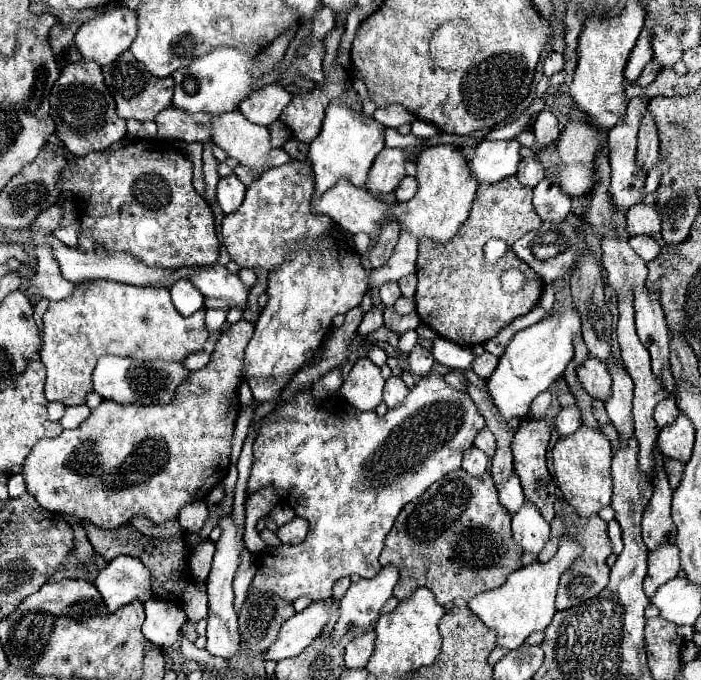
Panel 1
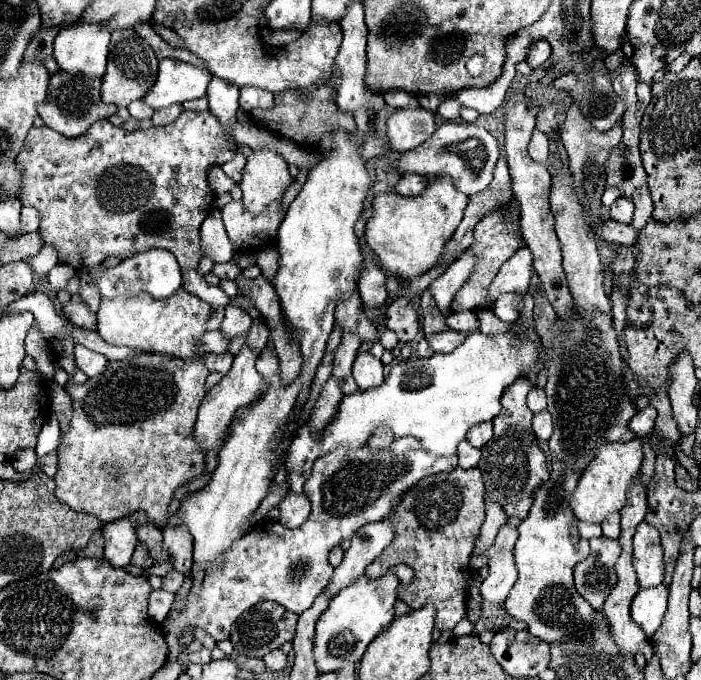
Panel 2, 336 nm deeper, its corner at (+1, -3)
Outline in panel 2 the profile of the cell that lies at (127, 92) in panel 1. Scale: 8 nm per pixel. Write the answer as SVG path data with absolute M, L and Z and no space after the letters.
M116 29L112 33L112 51L106 75L102 77L102 99L116 107L128 107L132 101L142 99L154 85L158 75L158 59L152 47L134 29Z

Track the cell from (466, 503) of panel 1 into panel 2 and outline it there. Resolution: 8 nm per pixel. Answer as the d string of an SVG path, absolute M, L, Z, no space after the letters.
M456 467L450 473L430 475L404 495L394 515L394 541L368 567L366 577L370 581L380 579L400 563L412 567L414 579L408 585L398 585L398 599L412 609L434 605L436 629L454 629L466 617L468 581L476 575L470 569L470 555L484 523L484 483L480 469L464 471Z

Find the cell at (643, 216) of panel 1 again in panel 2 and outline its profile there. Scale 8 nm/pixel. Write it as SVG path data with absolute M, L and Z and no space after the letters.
M620 197L610 207L610 219L618 221L618 223L632 223L632 213L634 213L634 203L626 197Z

